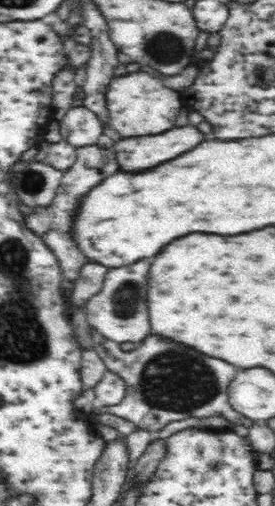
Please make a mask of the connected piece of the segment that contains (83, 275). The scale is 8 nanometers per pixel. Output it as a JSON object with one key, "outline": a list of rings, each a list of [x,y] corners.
{"outline":[[[85,263],[78,271],[77,277],[73,280],[74,287],[68,302],[82,306],[92,296],[98,294],[101,291],[108,269],[101,264]]]}

